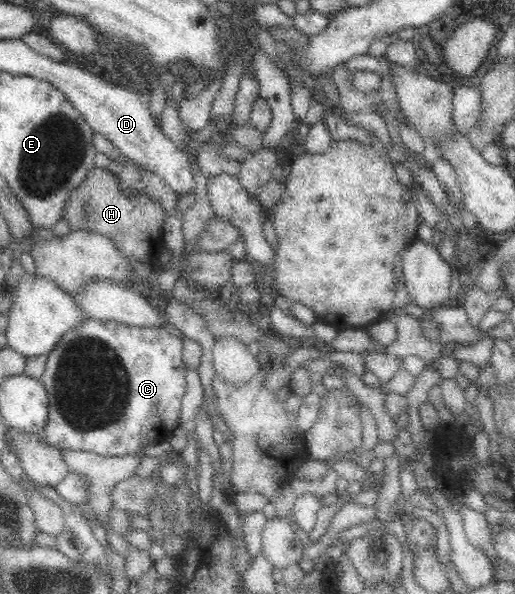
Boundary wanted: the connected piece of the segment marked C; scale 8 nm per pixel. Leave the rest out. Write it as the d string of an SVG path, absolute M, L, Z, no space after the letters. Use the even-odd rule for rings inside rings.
M84 319L69 328L47 355L42 384L49 400L41 434L60 452L88 452L104 457L122 457L142 448L168 441L179 428L182 400L186 396L189 370L182 360L183 339L173 329L125 325Z

